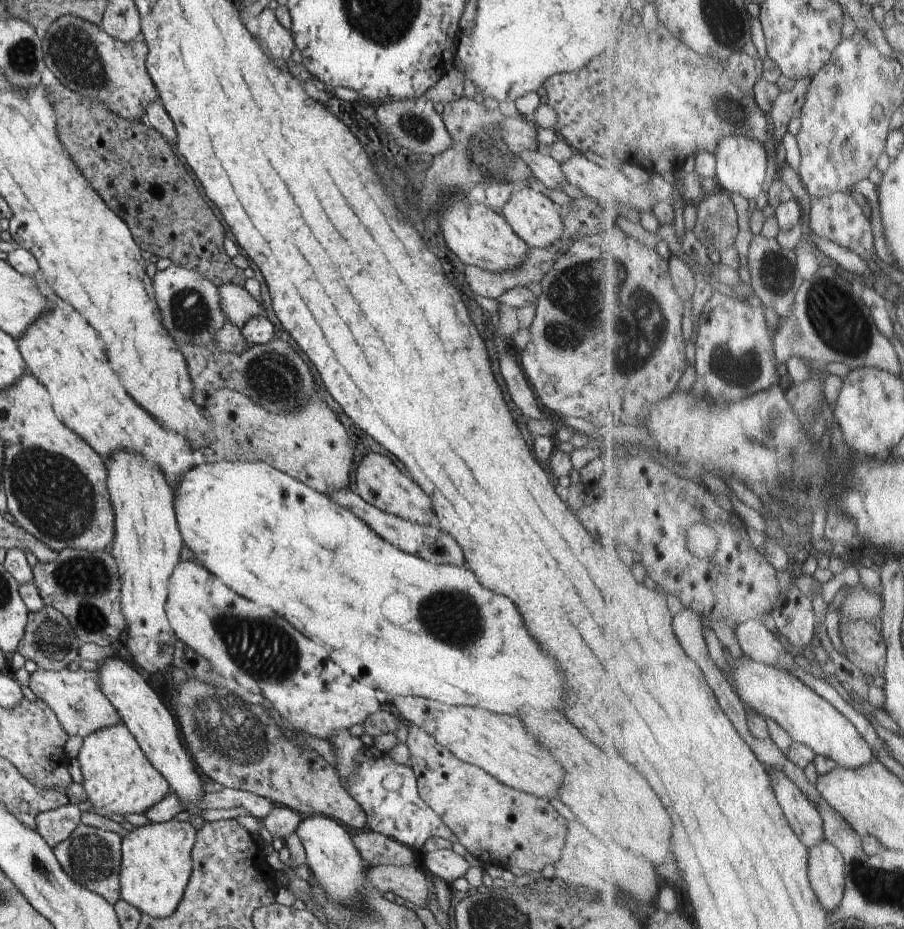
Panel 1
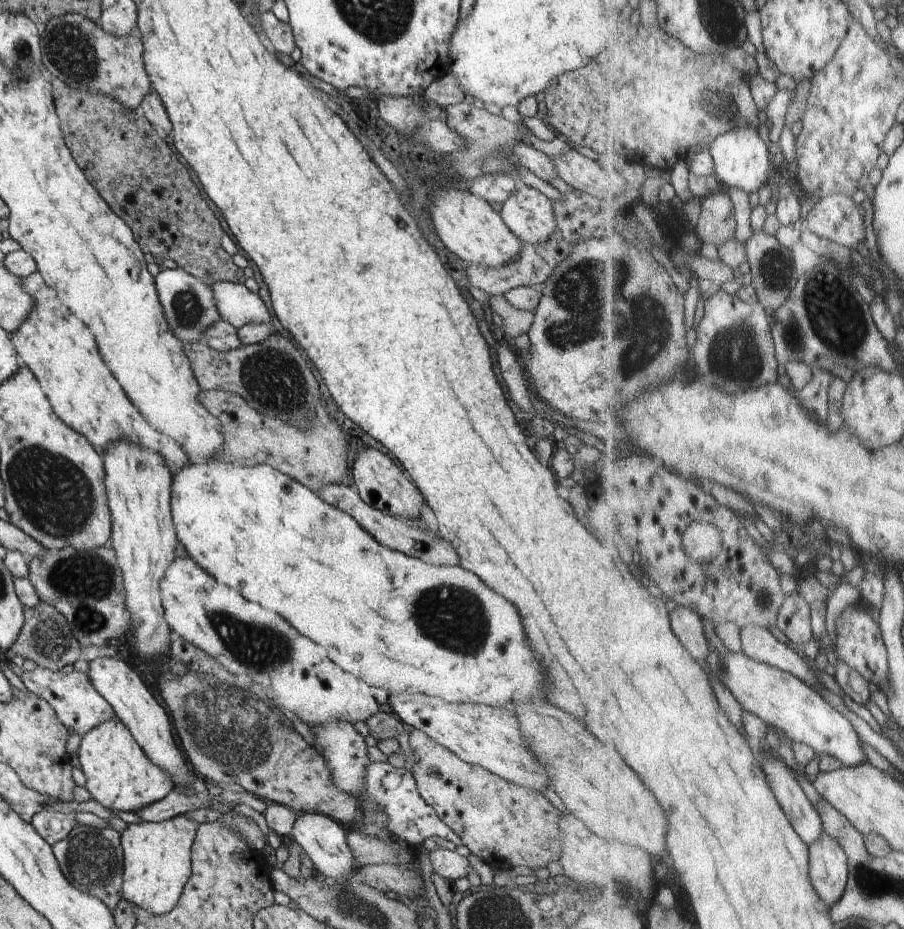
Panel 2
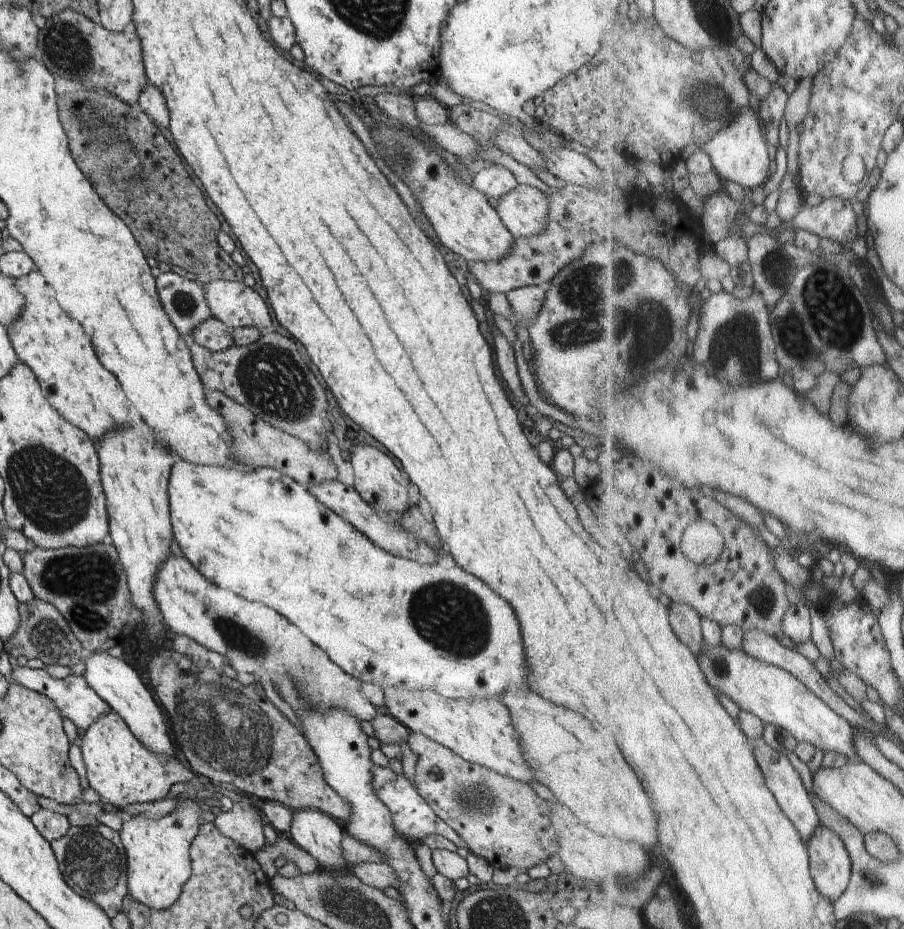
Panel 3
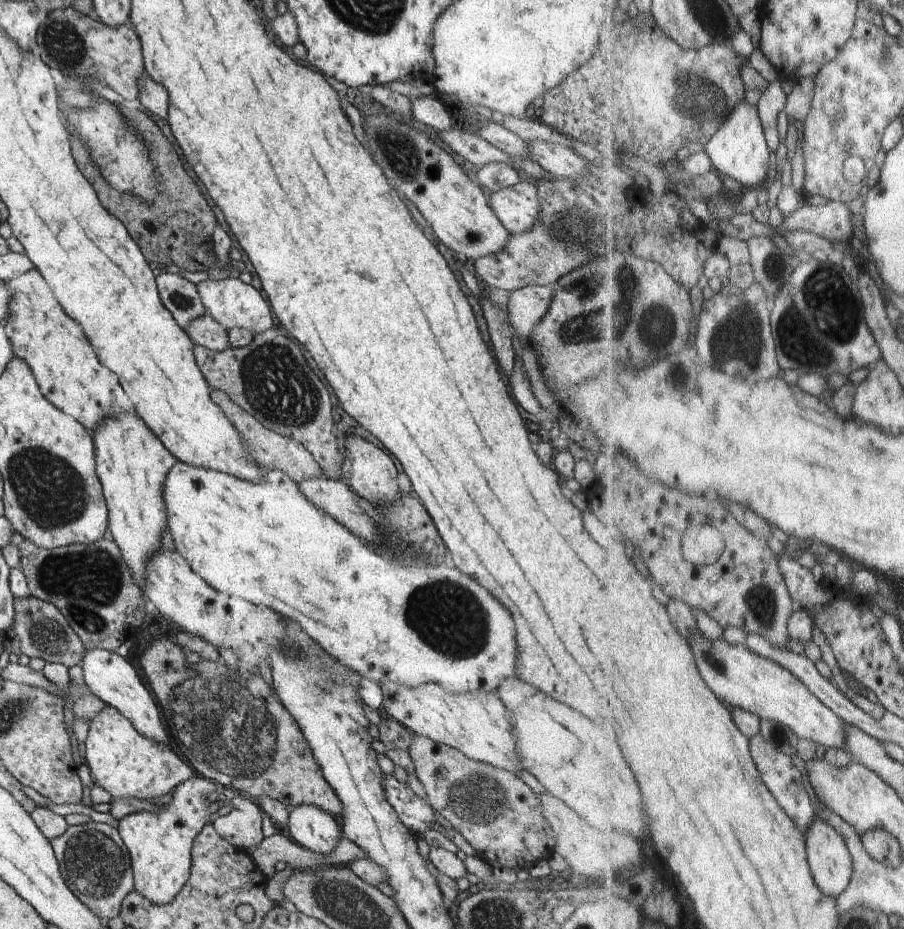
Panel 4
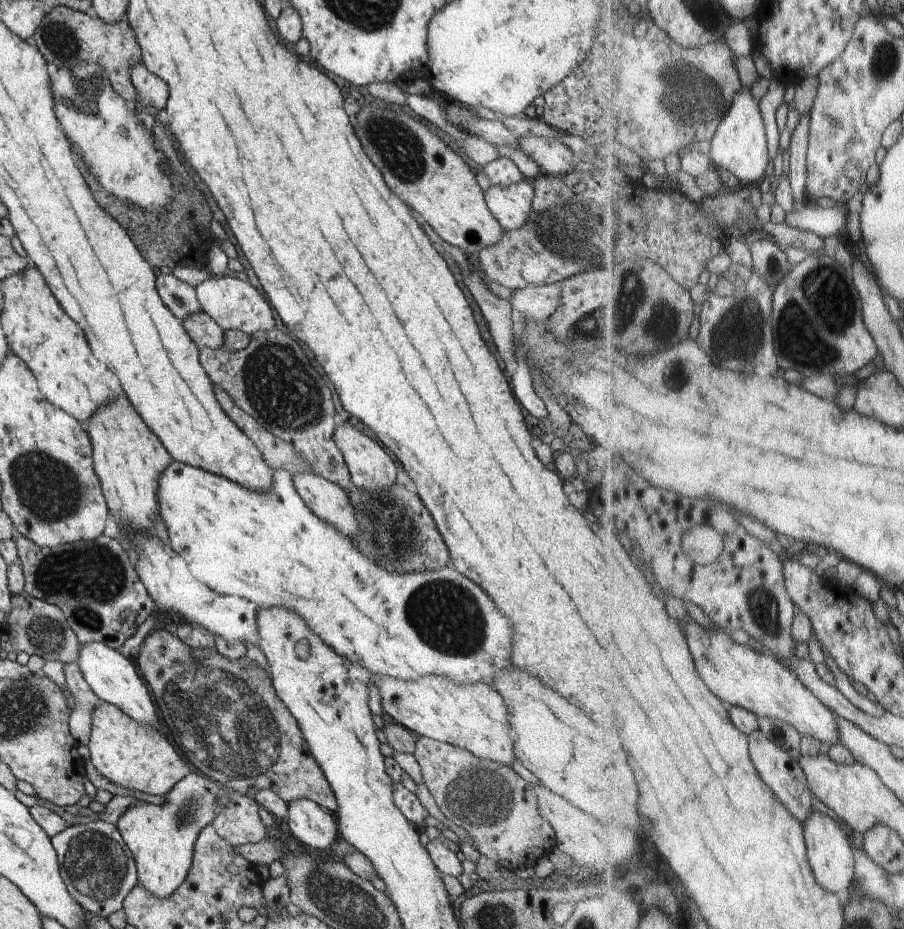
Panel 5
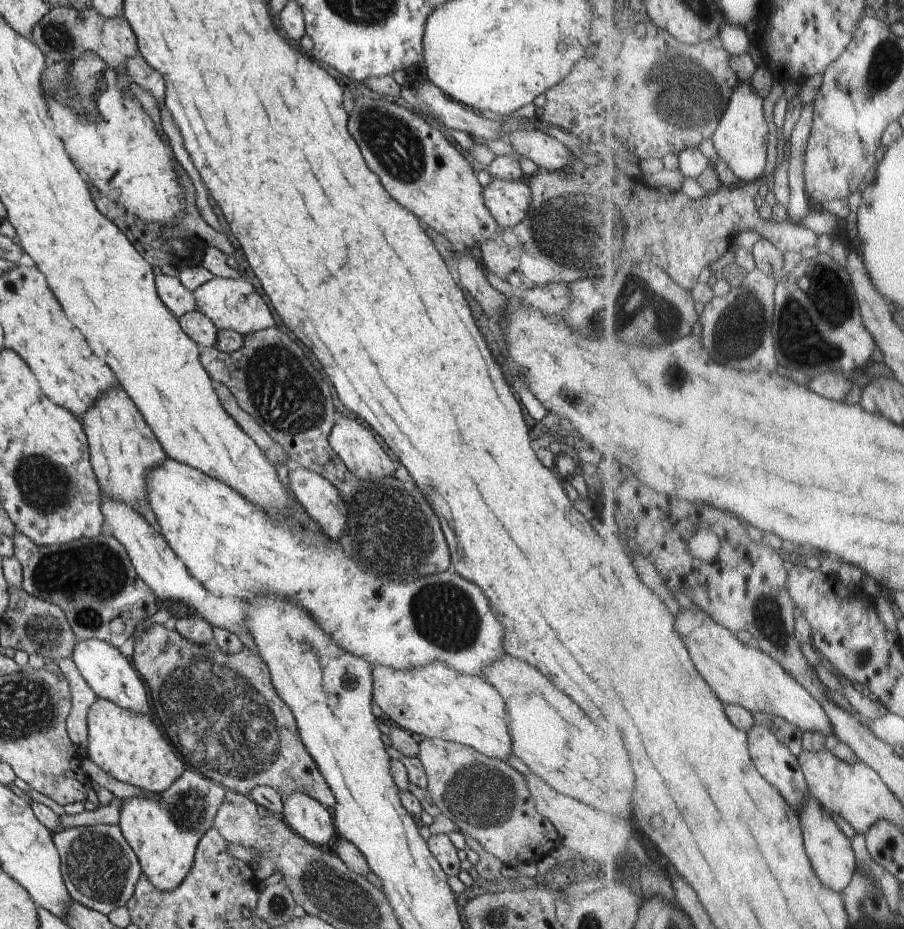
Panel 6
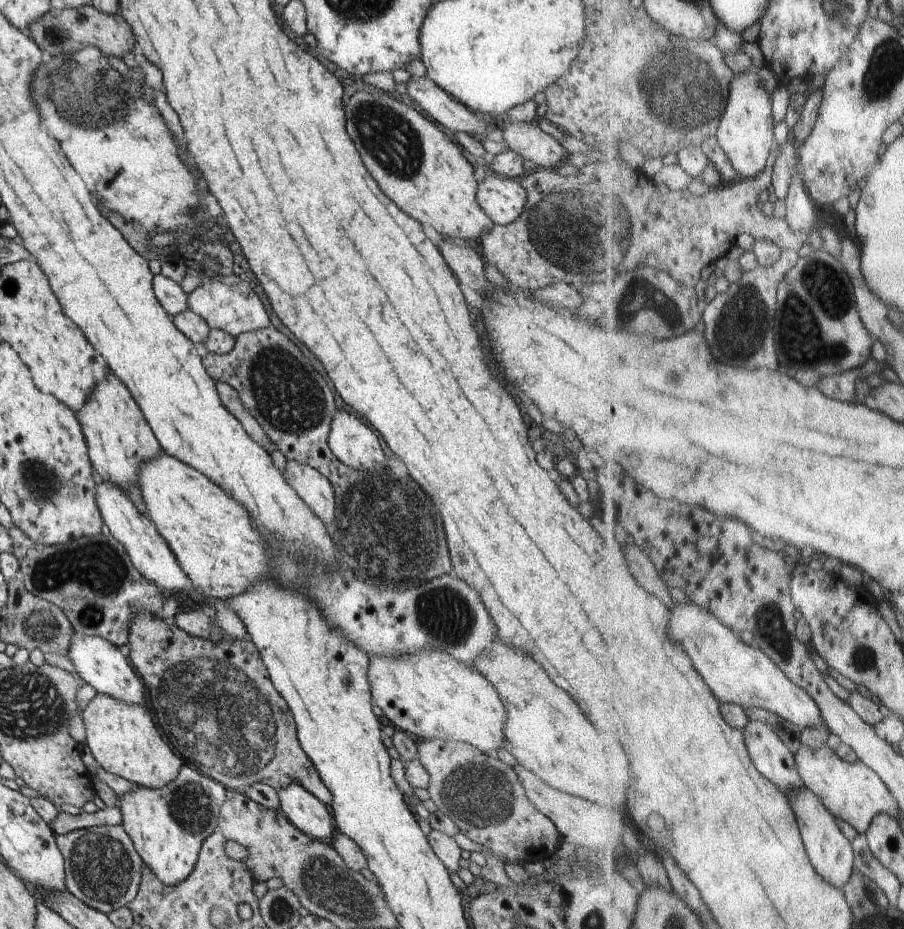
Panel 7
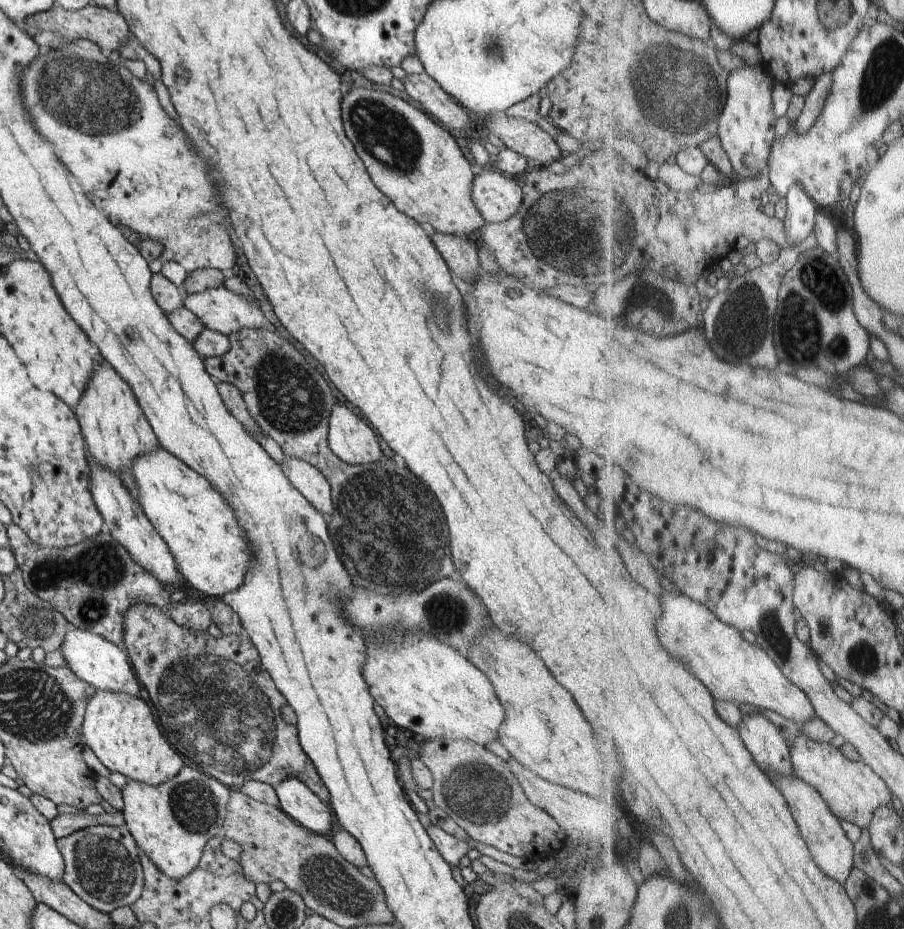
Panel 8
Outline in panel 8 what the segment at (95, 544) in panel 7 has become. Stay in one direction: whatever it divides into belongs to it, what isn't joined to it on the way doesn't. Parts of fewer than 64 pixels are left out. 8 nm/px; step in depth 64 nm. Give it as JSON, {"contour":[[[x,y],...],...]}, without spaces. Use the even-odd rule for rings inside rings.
{"contour":[[[7,524],[5,527],[23,583],[38,598],[52,604],[68,620],[70,626],[90,630],[121,647],[124,614],[138,602],[150,604],[160,610],[170,606],[167,614],[175,619],[176,624],[186,626],[192,632],[206,631],[213,622],[211,612],[202,600],[171,603],[170,589],[154,574],[140,568],[140,564],[132,560],[126,548],[108,532],[100,531],[97,536],[84,542],[57,549],[35,545],[16,524]]]}

